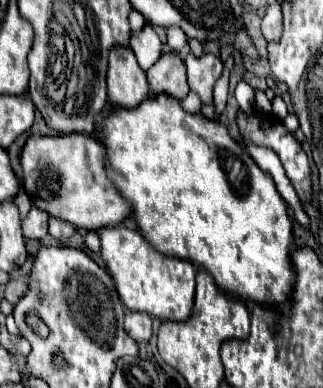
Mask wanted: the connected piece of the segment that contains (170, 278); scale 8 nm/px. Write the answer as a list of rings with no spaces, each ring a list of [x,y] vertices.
[[[125,226],[101,228],[101,258],[115,280],[117,292],[129,310],[147,312],[161,320],[185,322],[193,310],[195,268],[187,260],[169,258],[157,252],[137,230]]]

